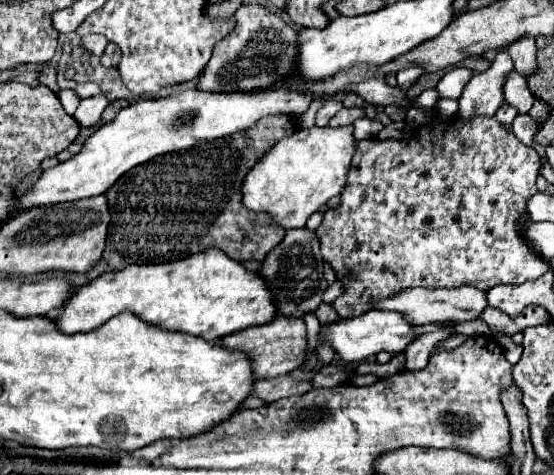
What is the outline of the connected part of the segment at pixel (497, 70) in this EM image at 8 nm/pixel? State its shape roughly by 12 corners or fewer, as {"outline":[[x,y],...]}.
{"outline":[[509,54],[475,74],[459,98],[459,116],[493,116],[503,104]]}

